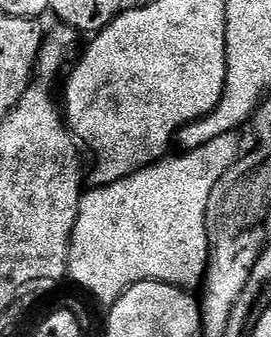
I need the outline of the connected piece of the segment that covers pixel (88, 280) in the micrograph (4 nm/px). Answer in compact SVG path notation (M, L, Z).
M237 132L225 133L212 139L212 143L204 143L204 147L196 147L196 151L179 152L178 157L167 156L155 165L126 173L119 181L110 181L99 189L87 188L82 194L76 227L70 240L69 280L87 289L106 307L119 301L124 291L141 281L159 281L187 291L193 290L193 285L194 288L201 286L210 258L206 230L208 195L212 195L212 187L216 187L218 180L242 156L244 146L238 136Z

